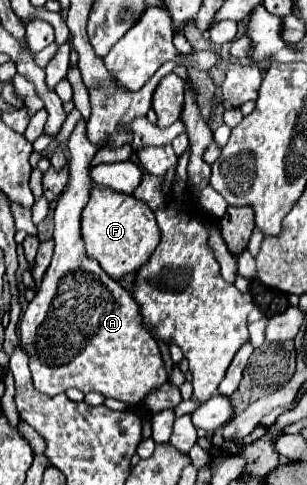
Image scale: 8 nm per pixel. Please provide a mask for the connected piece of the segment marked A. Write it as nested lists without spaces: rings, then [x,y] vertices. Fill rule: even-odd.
[[[81,119],[67,141],[69,181],[53,211],[55,253],[33,301],[21,315],[19,339],[29,353],[37,391],[53,397],[69,387],[77,387],[83,393],[97,391],[127,405],[137,405],[153,389],[167,383],[167,371],[157,341],[143,325],[139,303],[95,259],[85,255],[81,211],[93,189],[91,161],[97,153],[97,147],[87,139],[85,125],[87,121]]]

